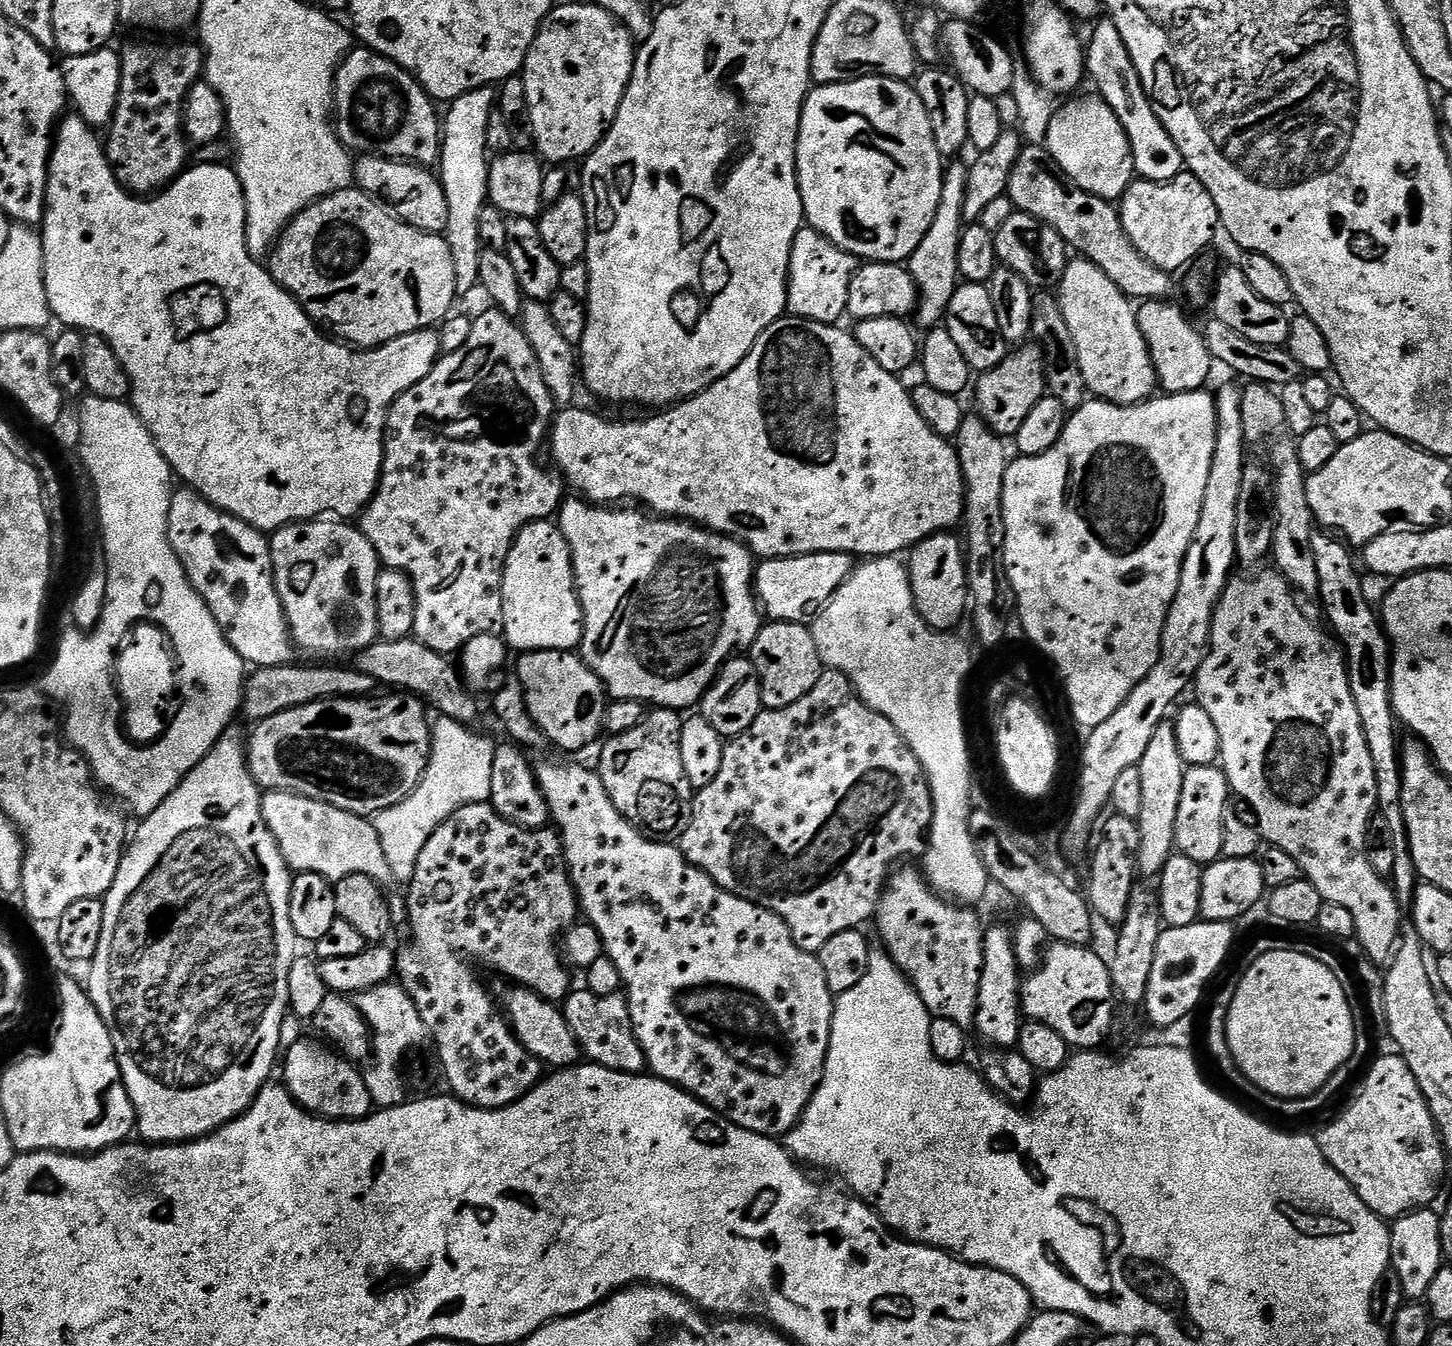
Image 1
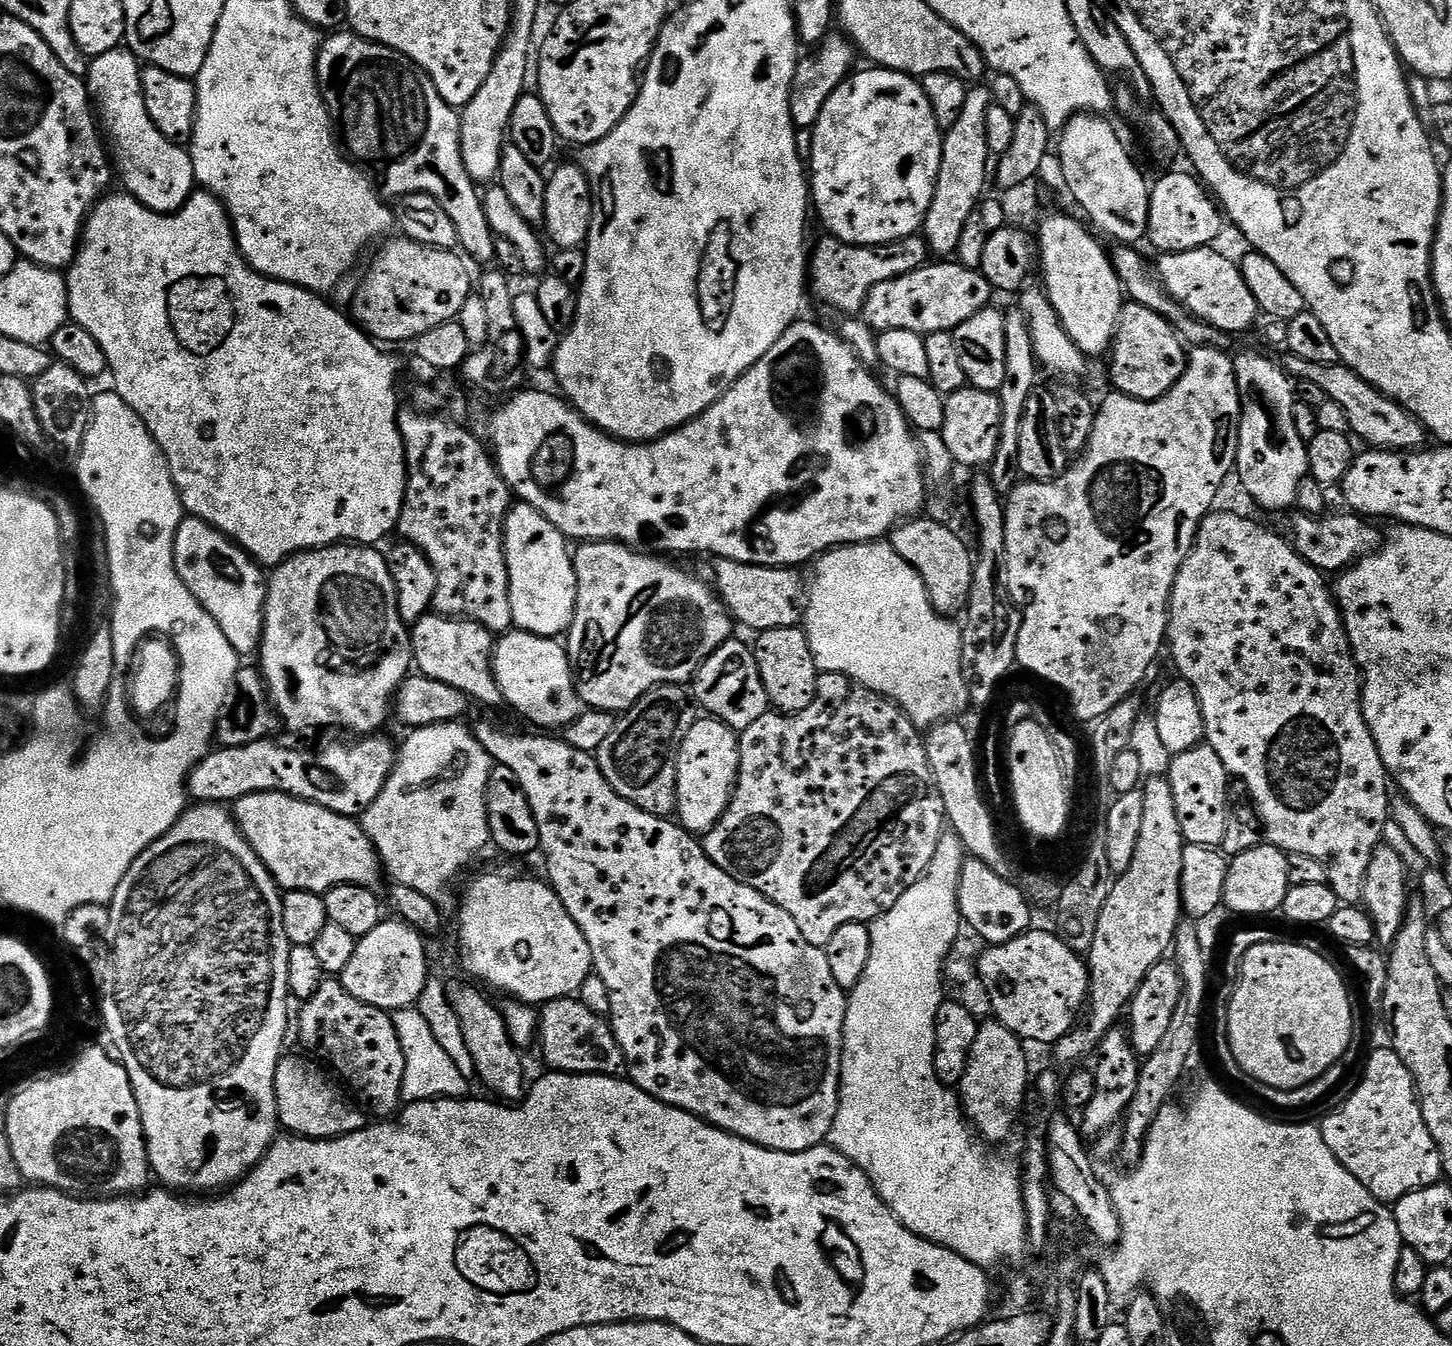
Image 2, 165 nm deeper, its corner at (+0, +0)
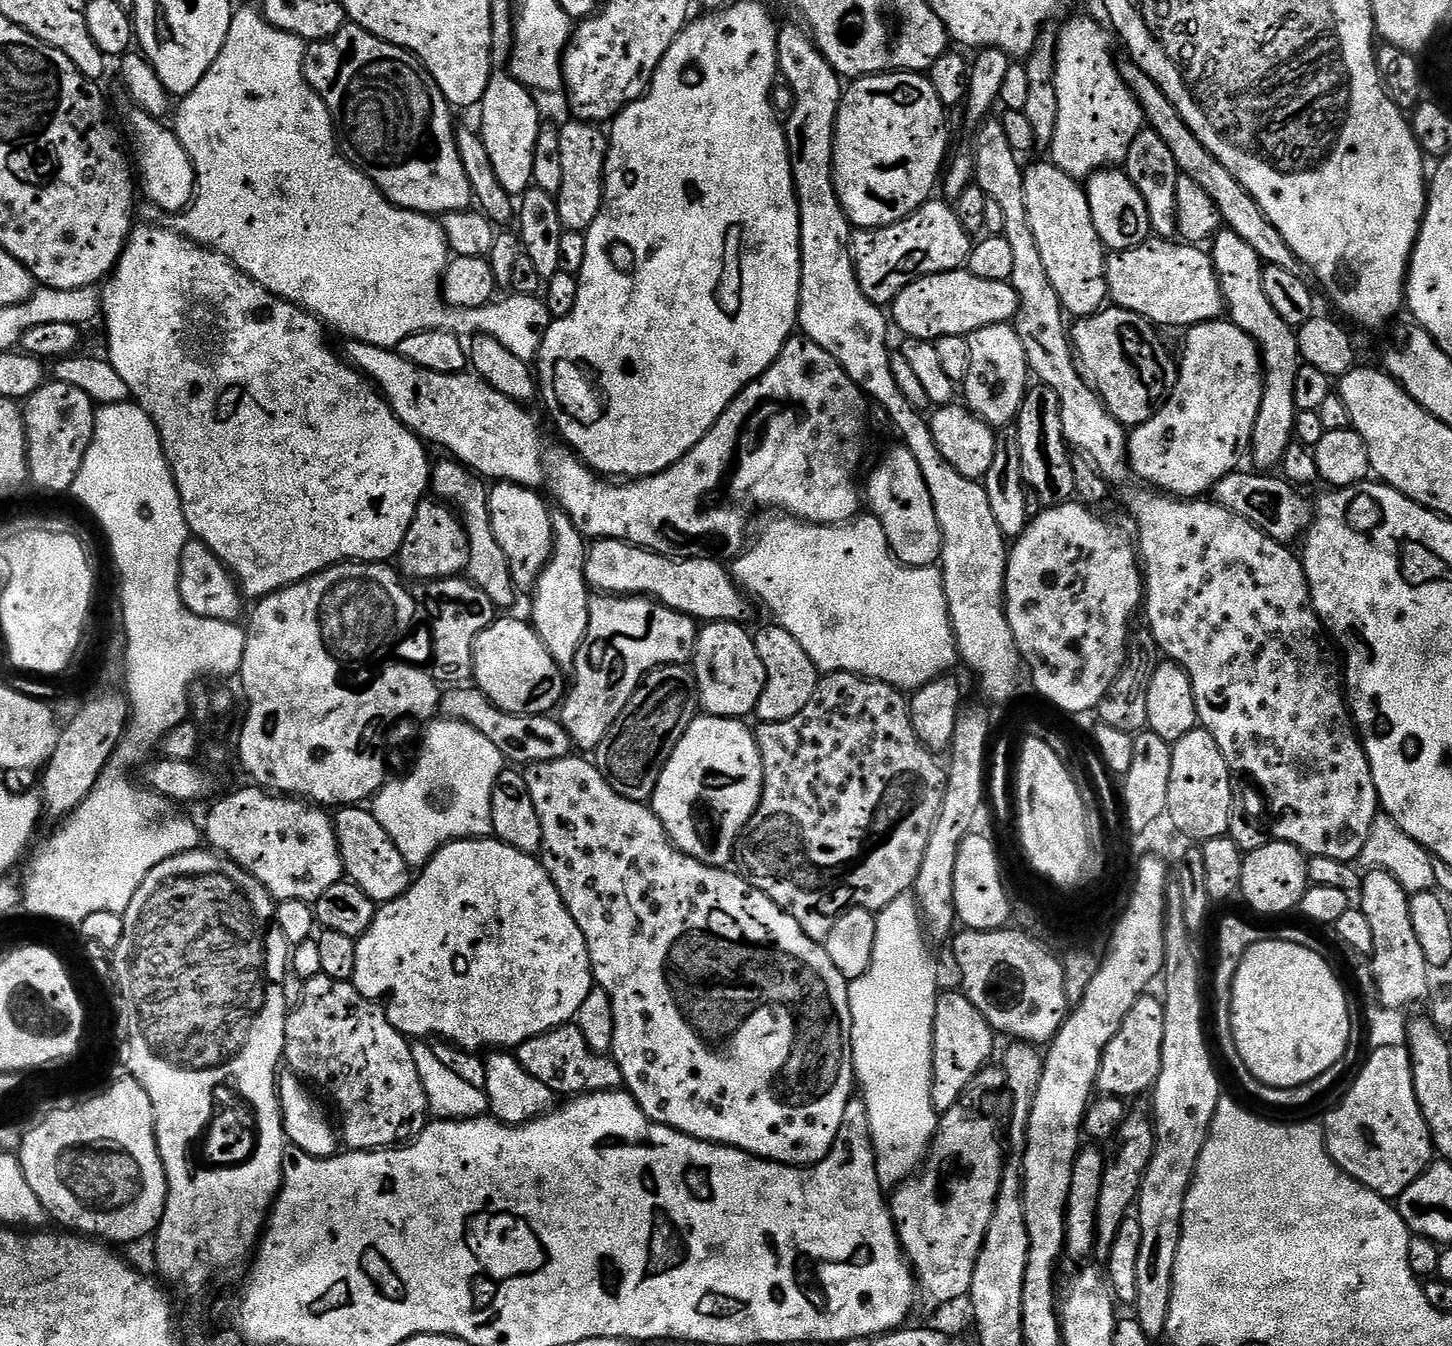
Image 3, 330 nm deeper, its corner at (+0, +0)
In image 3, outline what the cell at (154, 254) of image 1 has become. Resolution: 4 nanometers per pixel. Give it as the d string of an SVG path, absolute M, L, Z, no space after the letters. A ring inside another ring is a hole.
M144 224L141 228L140 225L133 227L132 231L129 232L128 242L124 245L124 252L116 264L114 275L103 285L103 288L105 287L104 292L102 288L102 321L104 320L104 328L108 331L106 359L112 363L114 370L118 370L122 382L126 382L129 397L152 419L154 426L158 430L160 441L164 447L164 456L168 459L168 465L172 467L172 477L180 491L180 501L182 502L184 517L188 523L189 533L200 543L206 545L224 563L229 572L236 577L240 591L245 597L256 596L255 598L263 598L270 595L271 592L289 588L290 585L297 584L308 576L313 576L315 572L323 572L325 568L345 562L391 561L396 553L400 551L402 538L406 538L406 530L410 530L410 522L414 522L414 510L418 510L421 500L425 499L430 488L430 459L428 460L427 452L429 449L426 447L425 441L414 435L407 426L400 422L397 416L393 414L392 407L387 404L379 391L365 377L361 376L355 368L345 363L337 353L337 357L332 353L332 348L328 345L327 338L324 337L324 332L326 333L325 325L321 324L317 317L309 316L297 304L286 302L274 295L273 292L266 291L261 284L254 282L246 273L239 272L225 256L220 256L211 248L202 248L193 240L188 239L187 236L181 236L179 232L171 227L168 228L155 228L152 224Z

